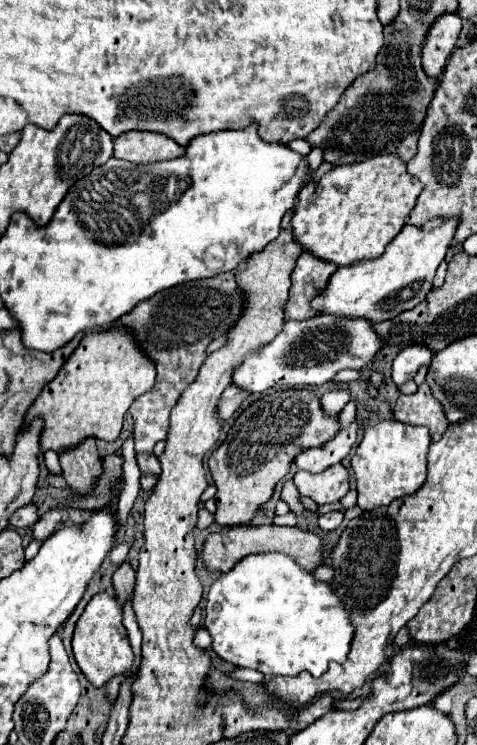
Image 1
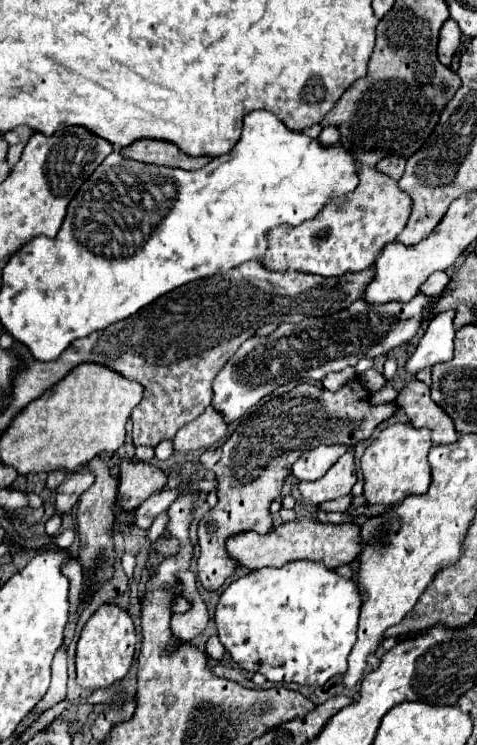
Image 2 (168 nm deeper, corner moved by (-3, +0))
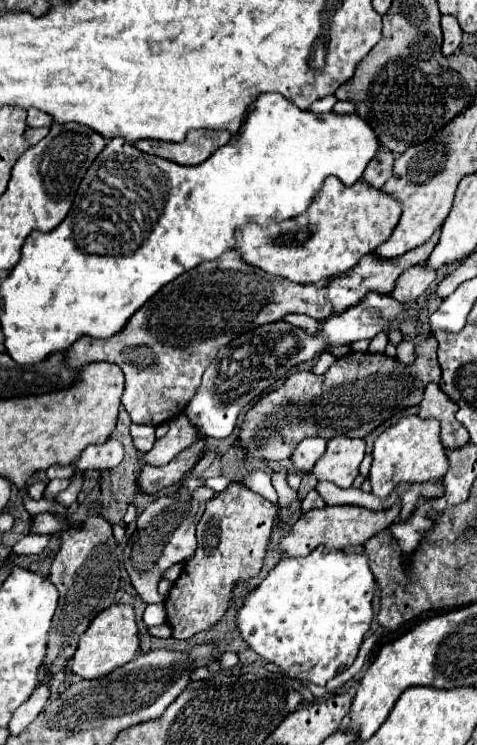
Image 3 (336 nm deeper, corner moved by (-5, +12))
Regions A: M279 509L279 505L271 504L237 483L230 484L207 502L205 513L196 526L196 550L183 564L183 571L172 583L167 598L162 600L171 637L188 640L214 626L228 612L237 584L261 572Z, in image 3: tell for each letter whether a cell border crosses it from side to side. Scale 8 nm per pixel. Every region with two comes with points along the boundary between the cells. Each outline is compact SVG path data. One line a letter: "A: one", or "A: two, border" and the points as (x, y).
A: one

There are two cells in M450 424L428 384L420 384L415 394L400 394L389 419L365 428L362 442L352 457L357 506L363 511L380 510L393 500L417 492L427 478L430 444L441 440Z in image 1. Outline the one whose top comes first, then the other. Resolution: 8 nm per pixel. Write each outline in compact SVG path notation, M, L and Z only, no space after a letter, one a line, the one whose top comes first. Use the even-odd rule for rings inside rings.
M426 383L420 384L415 394L400 394L391 411L391 417L403 424L426 427L431 443L441 440L451 424Z
M389 419L365 428L362 442L352 457L352 470L358 491L357 506L363 511L380 510L393 500L417 492L427 478L427 455L431 444L429 430Z

